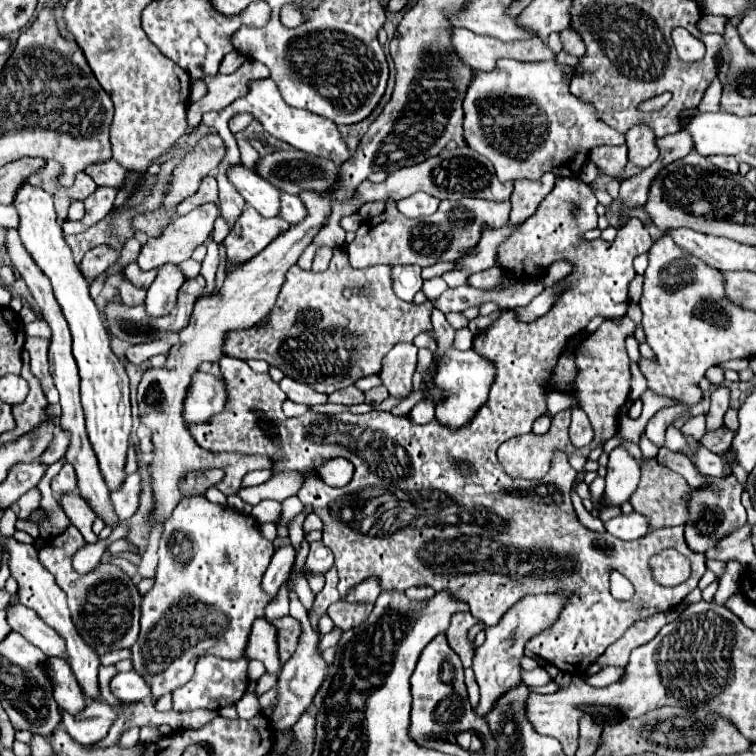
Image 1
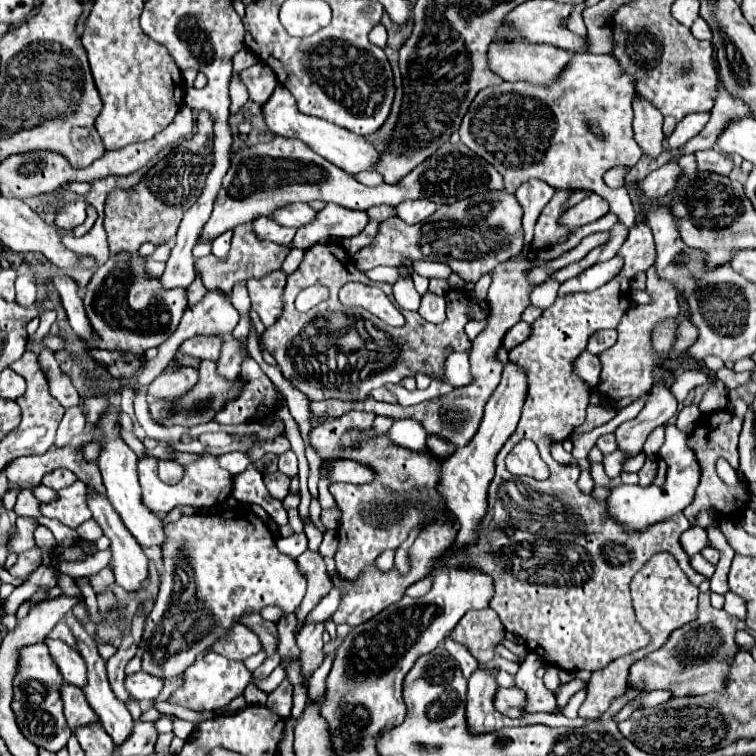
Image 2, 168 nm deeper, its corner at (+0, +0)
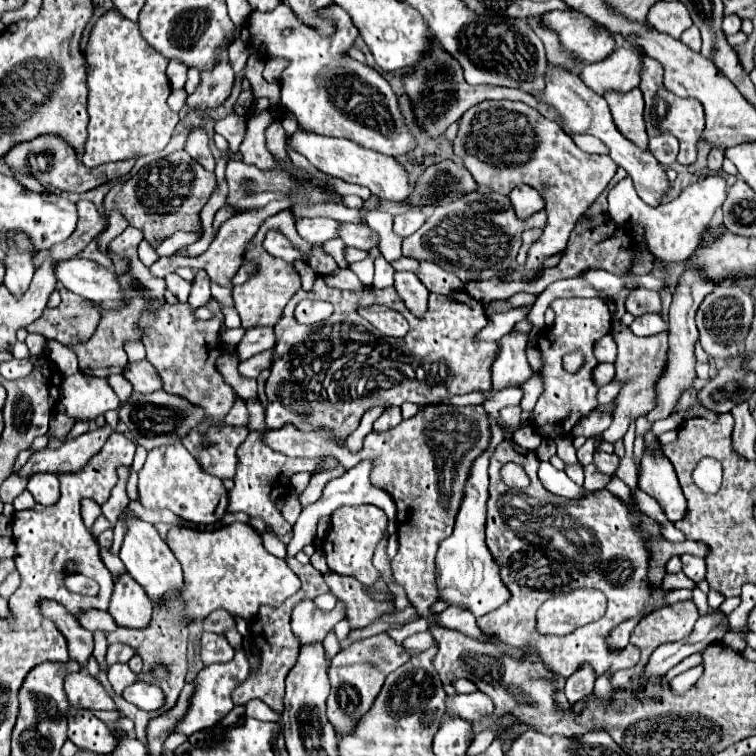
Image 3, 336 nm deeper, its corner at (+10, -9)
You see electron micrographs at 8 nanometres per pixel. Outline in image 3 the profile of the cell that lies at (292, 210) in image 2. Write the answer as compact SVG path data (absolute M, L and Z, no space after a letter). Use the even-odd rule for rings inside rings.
M302 218L296 222L298 234L310 244L322 244L338 238L338 222L332 218Z

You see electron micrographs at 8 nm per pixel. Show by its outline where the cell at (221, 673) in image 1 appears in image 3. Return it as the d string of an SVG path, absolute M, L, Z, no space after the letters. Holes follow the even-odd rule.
M240 648L240 650L236 650L236 656L230 662L212 664L212 666L204 668L202 672L198 672L198 676L194 680L196 690L194 690L194 698L190 702L190 714L186 714L186 722L182 722L182 726L178 726L176 732L182 732L182 734L190 736L194 732L208 730L208 728L216 726L234 708L230 692L234 690L234 686L238 686L240 682L246 680L248 670L250 670L250 664L248 664L248 658L246 658L246 650Z

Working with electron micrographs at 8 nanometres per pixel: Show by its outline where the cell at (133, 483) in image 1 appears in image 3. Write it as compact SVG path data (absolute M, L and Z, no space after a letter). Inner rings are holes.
M180 442L150 450L138 478L140 502L144 508L168 508L176 516L194 524L216 524L226 514L228 490L222 480L206 474L202 466L198 466L198 460Z

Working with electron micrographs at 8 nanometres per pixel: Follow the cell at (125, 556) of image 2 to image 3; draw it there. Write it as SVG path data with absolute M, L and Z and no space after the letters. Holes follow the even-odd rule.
M124 574L118 578L108 610L118 626L136 630L146 628L152 620L152 608L154 606L150 606L150 598L146 598L146 592L134 582L132 576Z

